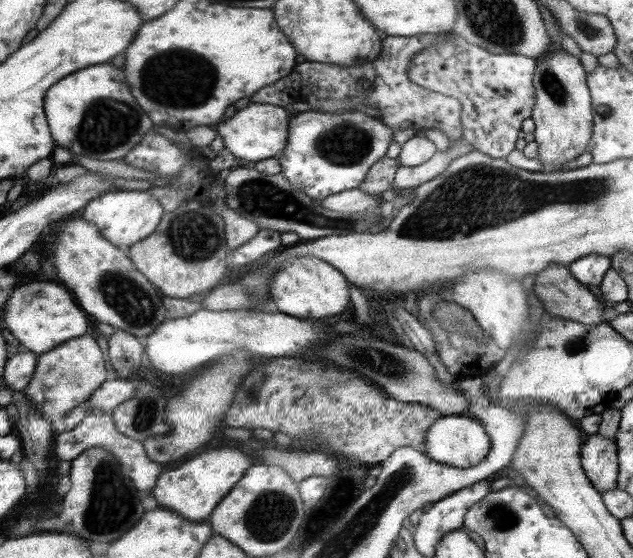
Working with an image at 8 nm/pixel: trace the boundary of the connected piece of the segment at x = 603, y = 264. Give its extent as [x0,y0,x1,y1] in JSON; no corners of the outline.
[569,253,612,287]

